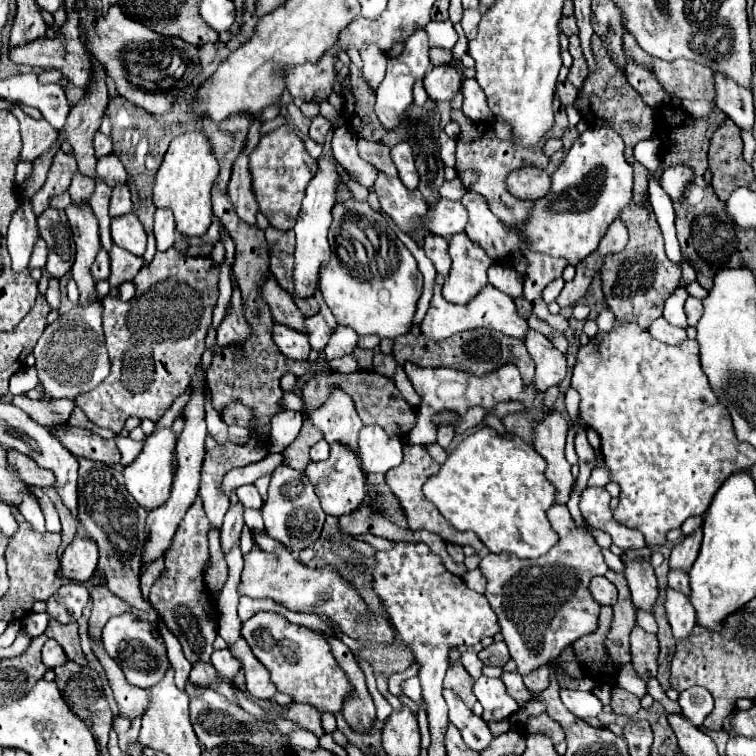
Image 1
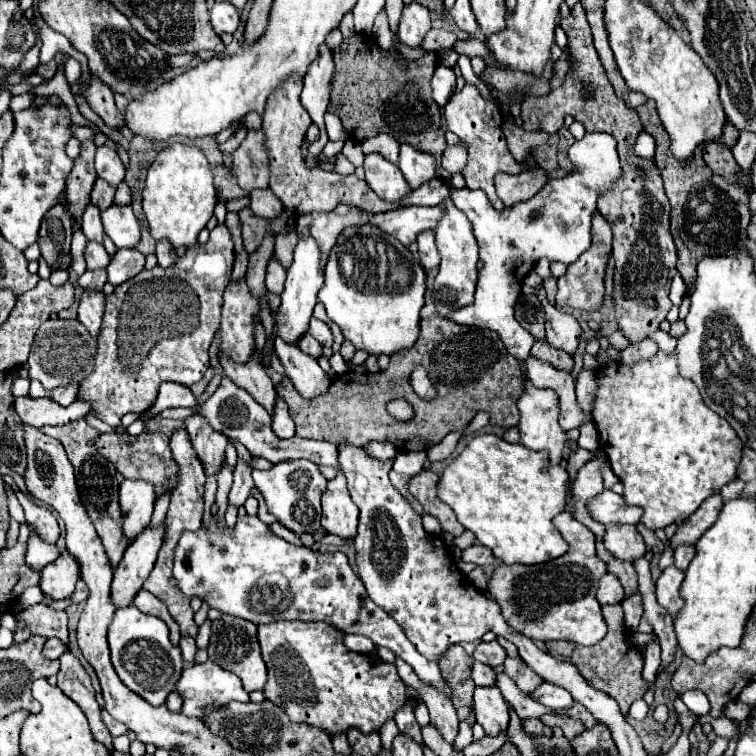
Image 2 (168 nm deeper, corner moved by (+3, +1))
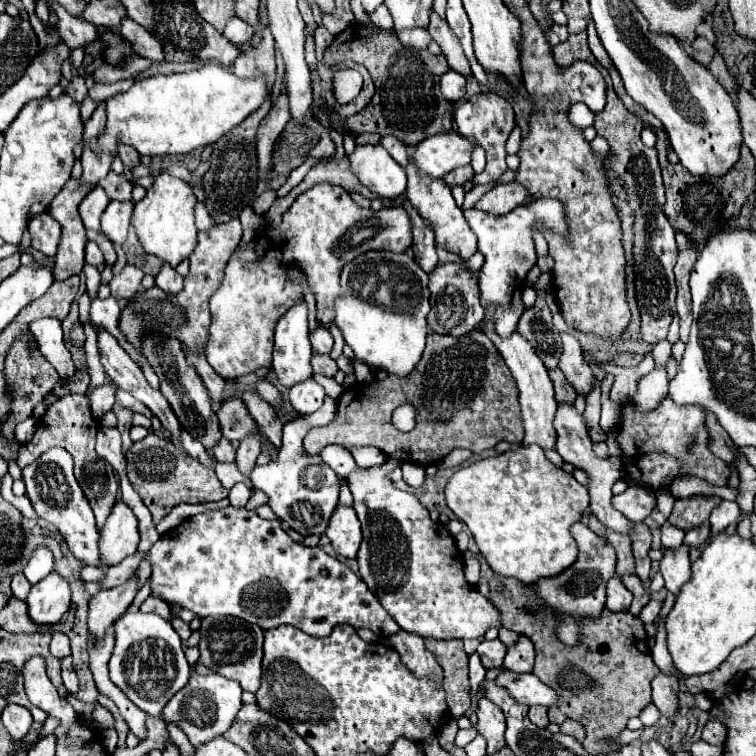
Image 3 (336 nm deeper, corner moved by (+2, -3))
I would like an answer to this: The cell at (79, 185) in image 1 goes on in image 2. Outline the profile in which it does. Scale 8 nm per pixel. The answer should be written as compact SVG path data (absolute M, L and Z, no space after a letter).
M88 205L82 217L82 231L86 235L86 239L90 241L104 241L104 227L102 227L102 219L100 219L100 211L94 205Z

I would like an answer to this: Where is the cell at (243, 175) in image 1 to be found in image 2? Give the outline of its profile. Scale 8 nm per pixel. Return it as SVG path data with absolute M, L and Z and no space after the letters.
M248 129L246 139L232 153L234 175L244 191L268 187L268 151L264 151L264 133Z

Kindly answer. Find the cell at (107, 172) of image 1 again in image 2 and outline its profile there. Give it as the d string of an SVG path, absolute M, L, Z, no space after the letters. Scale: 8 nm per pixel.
M96 179L92 195L90 195L90 203L96 205L100 211L104 211L104 209L108 209L112 205L114 191L116 189L112 189L112 185L108 185L104 179Z

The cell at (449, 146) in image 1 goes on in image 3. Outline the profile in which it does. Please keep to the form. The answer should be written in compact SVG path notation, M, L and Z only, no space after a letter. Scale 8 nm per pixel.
M463 165L463 167L455 167L453 171L449 171L443 181L445 181L447 185L463 185L463 183L469 181L471 177L473 177L471 165Z

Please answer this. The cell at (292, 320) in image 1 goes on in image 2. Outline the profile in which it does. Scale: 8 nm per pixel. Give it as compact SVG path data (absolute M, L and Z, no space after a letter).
M306 333L306 335L298 341L298 347L300 347L306 355L312 355L314 359L320 359L320 357L322 357L322 347L320 347L320 343L318 343L310 333Z

